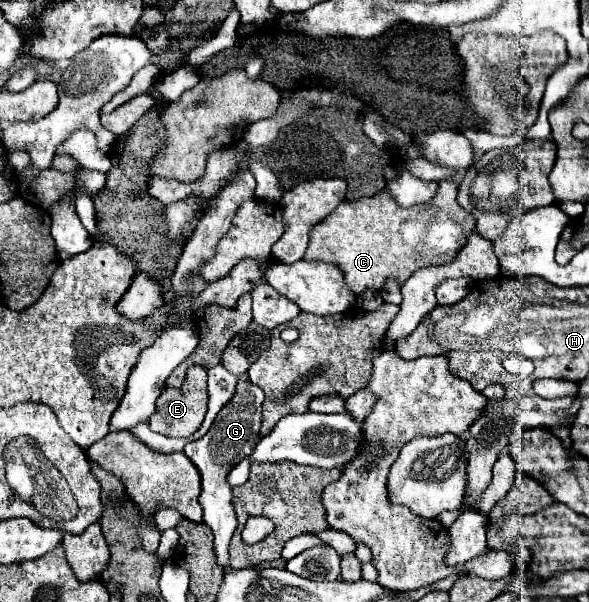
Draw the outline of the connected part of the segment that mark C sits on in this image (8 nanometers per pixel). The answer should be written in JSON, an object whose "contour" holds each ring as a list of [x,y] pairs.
{"contour":[[[453,178],[439,180],[437,194],[429,202],[423,202],[423,204],[417,204],[411,208],[401,208],[387,190],[381,190],[379,194],[375,194],[371,198],[345,200],[337,206],[337,210],[333,214],[329,214],[323,222],[319,222],[311,230],[309,248],[303,256],[303,260],[309,260],[309,262],[319,260],[319,262],[335,264],[343,272],[343,280],[345,280],[347,288],[355,296],[363,296],[365,290],[381,292],[383,284],[389,278],[403,284],[419,268],[449,264],[457,258],[459,250],[465,246],[467,236],[471,232],[475,232],[475,218],[465,208],[459,206],[457,190],[459,190],[459,186],[453,182]]]}

